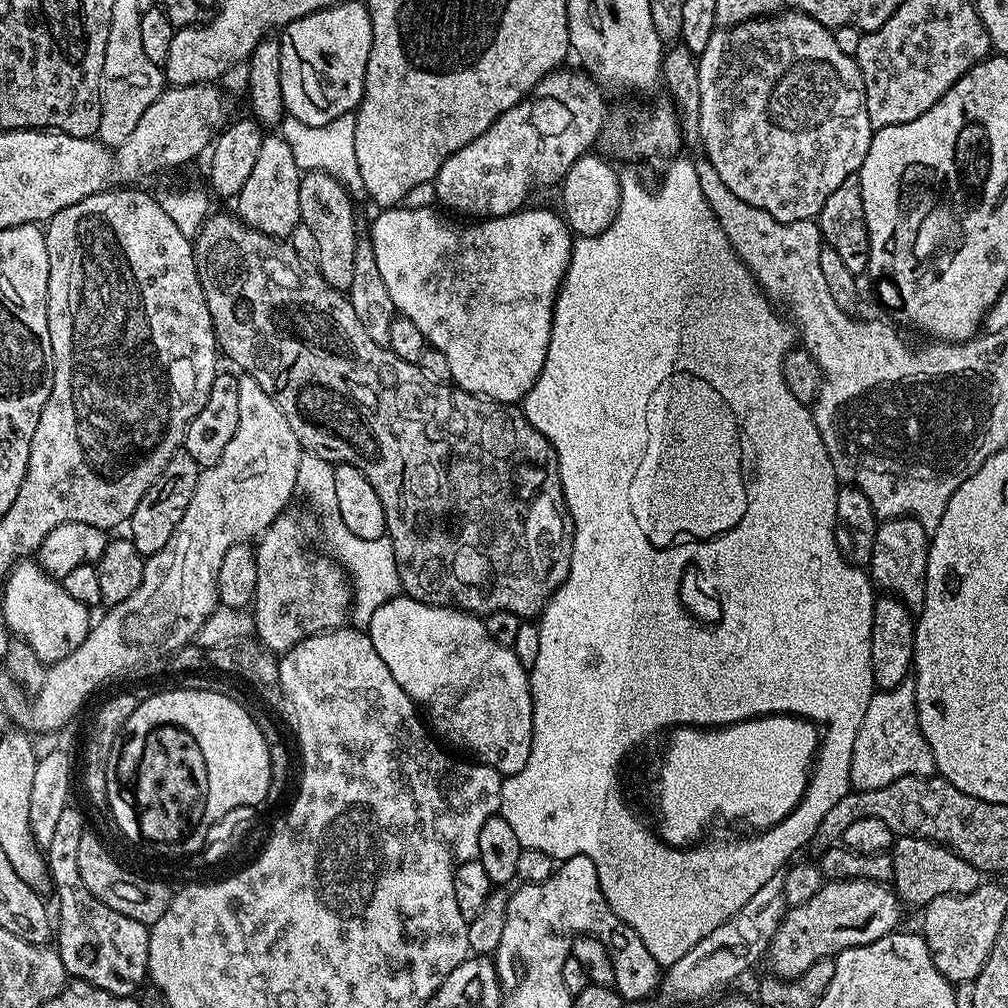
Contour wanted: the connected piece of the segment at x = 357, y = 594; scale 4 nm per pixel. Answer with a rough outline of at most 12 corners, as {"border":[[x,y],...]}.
{"border":[[304,452],[297,489],[327,555],[348,573],[355,627],[401,595],[392,539],[367,540],[338,514],[334,466]]}

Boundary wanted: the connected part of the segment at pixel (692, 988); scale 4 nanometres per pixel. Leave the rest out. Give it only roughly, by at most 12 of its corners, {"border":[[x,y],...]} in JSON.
{"border":[[770,878],[667,965],[664,1004],[700,1000],[765,959],[784,921]]}

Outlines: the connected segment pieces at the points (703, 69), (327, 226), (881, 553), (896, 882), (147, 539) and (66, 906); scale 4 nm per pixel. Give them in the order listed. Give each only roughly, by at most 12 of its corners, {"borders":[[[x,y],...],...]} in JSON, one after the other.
{"borders":[[[784,10],[698,54],[703,155],[819,217],[873,127],[837,33]],[[325,172],[300,178],[300,223],[316,235],[320,277],[354,282],[353,197]],[[912,516],[874,534],[870,579],[913,614],[926,598],[929,532]],[[896,836],[891,883],[905,905],[978,890],[966,858]],[[188,452],[170,458],[130,521],[150,557],[170,542],[201,471]],[[75,806],[46,848],[54,949],[67,975],[135,997],[149,925],[110,910],[78,874]]]}

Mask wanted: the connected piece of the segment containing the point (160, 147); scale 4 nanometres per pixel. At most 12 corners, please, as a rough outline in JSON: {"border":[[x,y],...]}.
{"border":[[215,83],[165,87],[114,149],[136,182],[205,155],[225,127]]}

